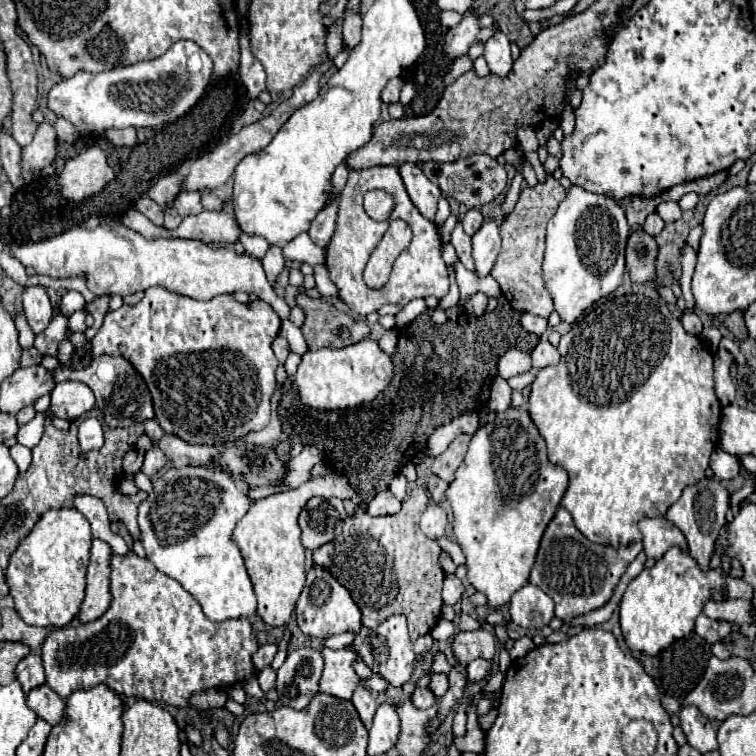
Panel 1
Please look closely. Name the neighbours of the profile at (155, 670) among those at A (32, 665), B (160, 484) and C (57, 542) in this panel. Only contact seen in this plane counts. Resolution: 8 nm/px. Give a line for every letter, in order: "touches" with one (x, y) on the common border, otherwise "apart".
A: touches (43, 667)
B: touches (192, 594)
C: touches (58, 628)

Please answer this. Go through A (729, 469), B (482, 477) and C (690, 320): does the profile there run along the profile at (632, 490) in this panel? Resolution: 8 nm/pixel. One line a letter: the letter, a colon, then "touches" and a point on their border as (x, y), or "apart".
A: touches (711, 456)
B: touches (547, 453)
C: touches (684, 327)

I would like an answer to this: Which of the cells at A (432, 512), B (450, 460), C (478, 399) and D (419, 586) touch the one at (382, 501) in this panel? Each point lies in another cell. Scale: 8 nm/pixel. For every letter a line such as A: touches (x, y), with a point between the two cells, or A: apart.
A: apart
B: apart
C: touches (374, 496)
D: touches (383, 515)

